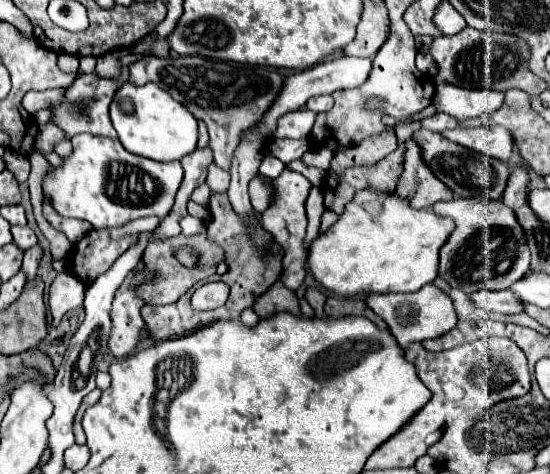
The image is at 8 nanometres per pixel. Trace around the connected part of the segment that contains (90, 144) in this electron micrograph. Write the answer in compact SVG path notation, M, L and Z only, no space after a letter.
M75 135L73 153L61 167L49 167L43 179L43 201L49 201L61 217L89 221L93 229L121 227L139 217L165 217L175 201L183 179L179 161L157 163L129 153L119 139Z

